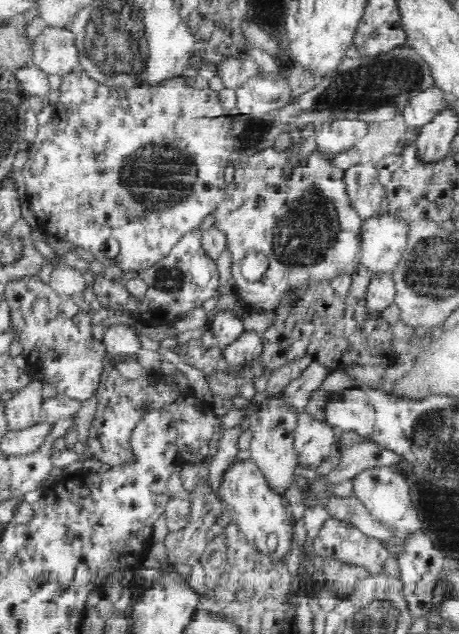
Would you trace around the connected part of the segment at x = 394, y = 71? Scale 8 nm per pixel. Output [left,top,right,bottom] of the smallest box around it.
[235,46,435,152]

